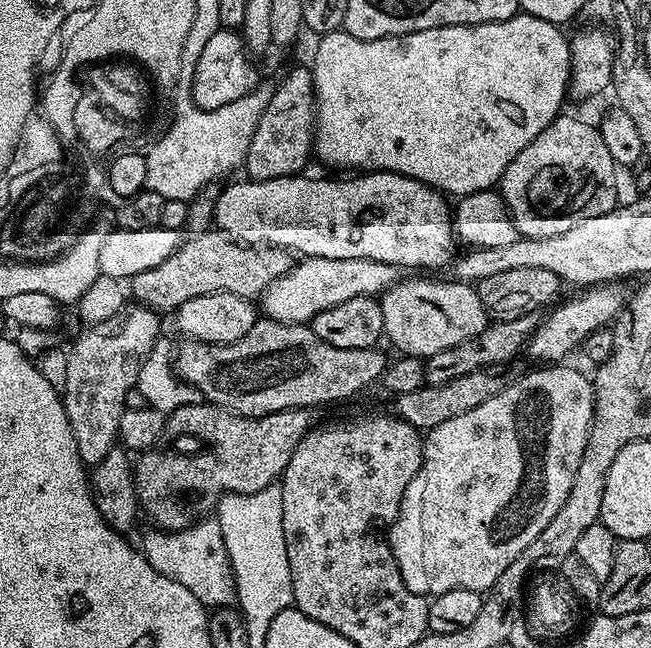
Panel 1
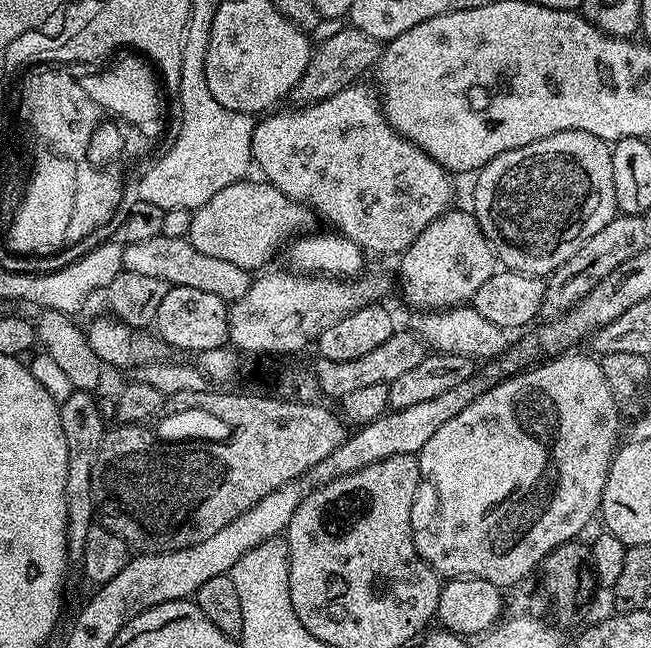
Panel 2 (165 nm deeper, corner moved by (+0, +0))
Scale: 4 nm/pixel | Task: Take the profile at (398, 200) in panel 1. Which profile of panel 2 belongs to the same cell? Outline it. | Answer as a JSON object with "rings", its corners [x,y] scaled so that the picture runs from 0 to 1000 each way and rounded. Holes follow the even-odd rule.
{"rings":[[[376,275],[335,293],[335,299],[323,306],[323,312],[316,312],[309,321],[295,327],[292,369],[298,386],[310,386],[310,392],[323,392],[323,398],[347,398],[347,404],[359,404],[359,410],[376,417],[399,412],[404,415],[412,410],[404,407],[415,406],[418,394],[430,381],[432,387],[444,373],[478,360],[487,350],[484,346],[488,346],[488,335],[478,321],[433,299],[433,293],[427,293],[419,284],[387,276]]]}

